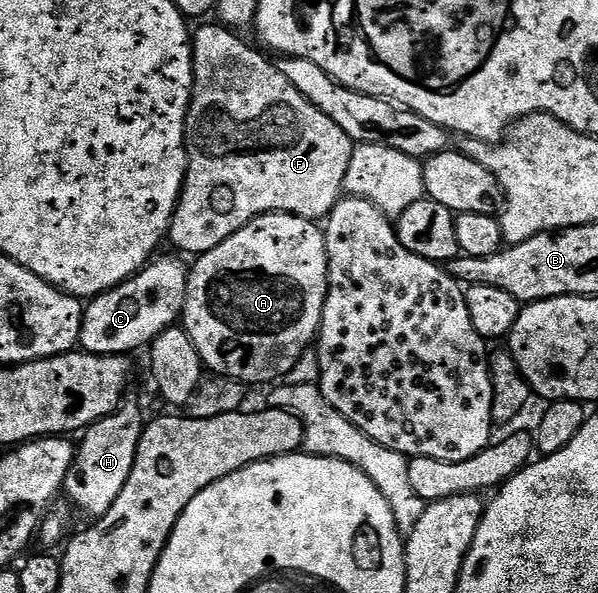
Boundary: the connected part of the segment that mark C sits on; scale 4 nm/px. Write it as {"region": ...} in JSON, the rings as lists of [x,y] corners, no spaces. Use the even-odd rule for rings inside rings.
{"region":[[[158,257],[113,290],[88,299],[79,343],[84,353],[129,356],[132,350],[148,347],[162,332],[182,321],[190,267],[184,257],[173,257],[177,258]]]}

